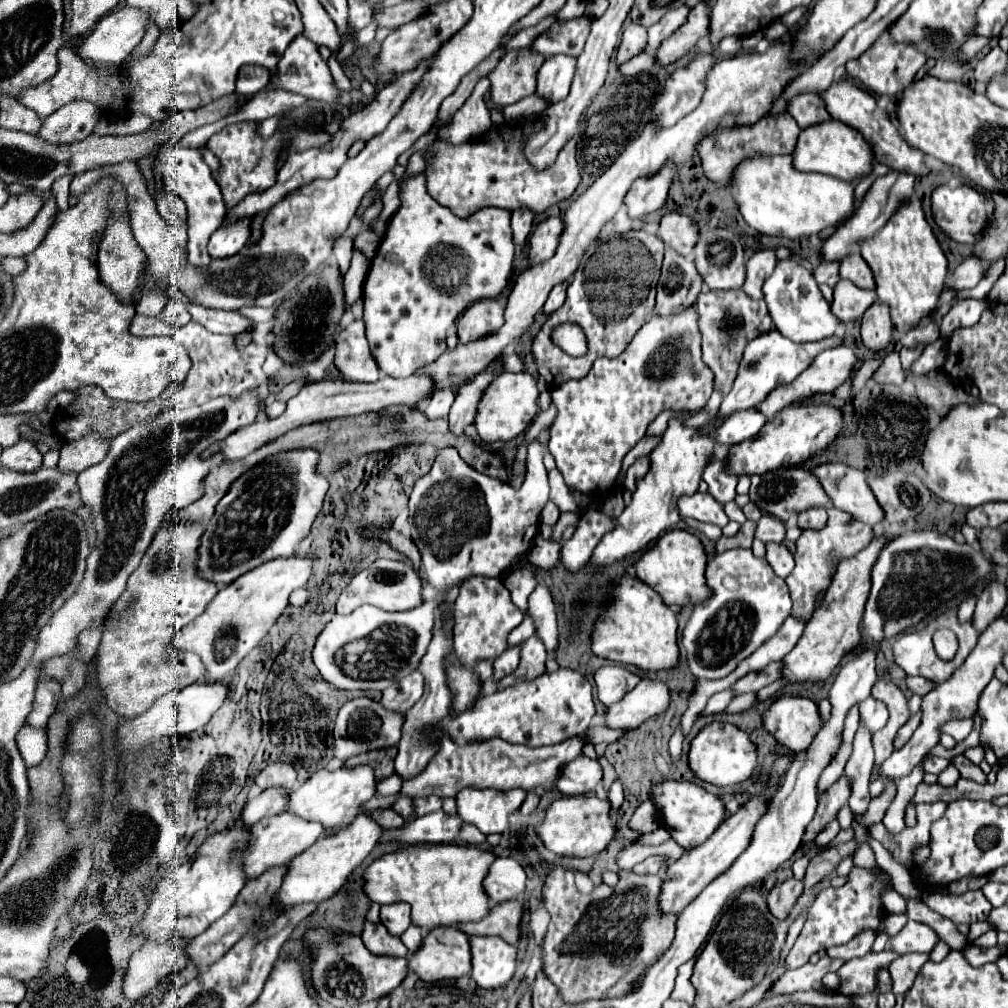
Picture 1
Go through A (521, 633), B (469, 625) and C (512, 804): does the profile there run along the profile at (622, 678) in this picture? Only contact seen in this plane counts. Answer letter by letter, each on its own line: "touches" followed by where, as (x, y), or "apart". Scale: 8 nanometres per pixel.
A: apart
B: apart
C: apart

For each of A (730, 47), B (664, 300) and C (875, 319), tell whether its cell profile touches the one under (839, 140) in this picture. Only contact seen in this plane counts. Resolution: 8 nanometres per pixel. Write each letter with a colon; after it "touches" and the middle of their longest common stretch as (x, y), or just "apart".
A: apart
B: apart
C: apart

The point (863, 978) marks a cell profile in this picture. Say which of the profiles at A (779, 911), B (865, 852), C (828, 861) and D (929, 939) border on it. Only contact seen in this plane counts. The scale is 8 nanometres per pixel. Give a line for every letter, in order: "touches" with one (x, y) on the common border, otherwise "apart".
A: apart
B: apart
C: apart
D: touches (894, 950)

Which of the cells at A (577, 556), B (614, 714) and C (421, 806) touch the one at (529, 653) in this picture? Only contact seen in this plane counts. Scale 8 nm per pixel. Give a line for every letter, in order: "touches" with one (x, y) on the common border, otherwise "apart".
A: apart
B: apart
C: apart

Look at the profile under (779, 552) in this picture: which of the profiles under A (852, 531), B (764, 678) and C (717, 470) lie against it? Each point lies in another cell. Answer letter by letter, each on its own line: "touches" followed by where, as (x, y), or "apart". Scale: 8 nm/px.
A: touches (794, 564)
B: apart
C: apart

